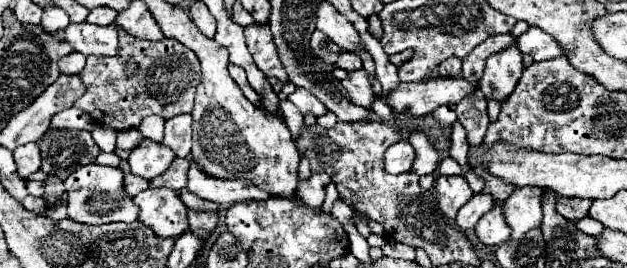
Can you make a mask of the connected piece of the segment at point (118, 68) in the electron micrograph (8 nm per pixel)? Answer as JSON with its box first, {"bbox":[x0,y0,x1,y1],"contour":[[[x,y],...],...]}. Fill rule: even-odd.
{"bbox":[75,30,201,130],"contour":[[[119,30],[119,42],[121,54],[117,58],[87,58],[87,64],[79,74],[87,86],[87,92],[75,102],[75,106],[85,110],[93,120],[97,120],[97,124],[113,126],[113,130],[137,128],[149,114],[163,116],[165,120],[179,114],[189,114],[193,108],[197,84],[201,82],[197,56],[189,48],[169,38],[151,42],[125,34],[125,30]],[[129,58],[139,64],[139,72],[133,78],[125,72],[125,64]]]}

